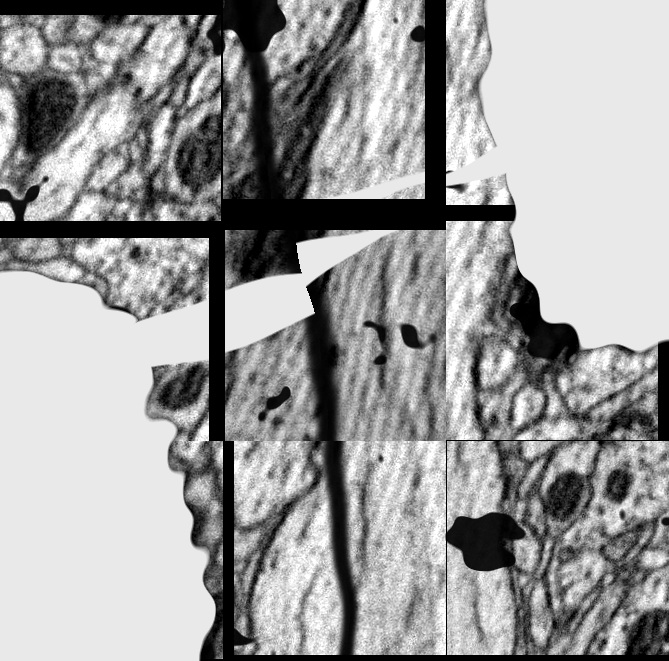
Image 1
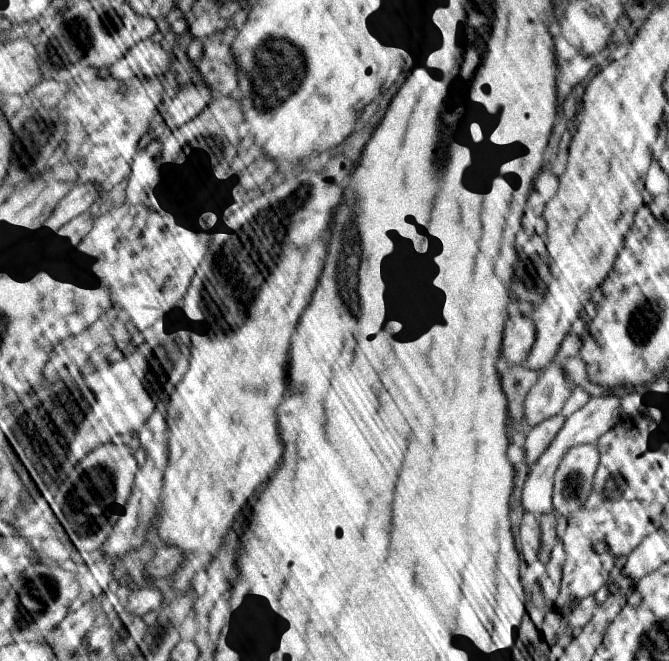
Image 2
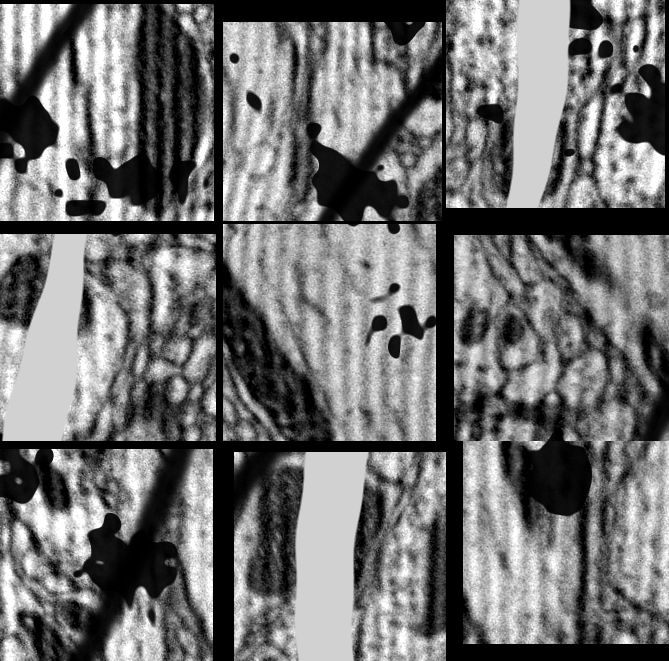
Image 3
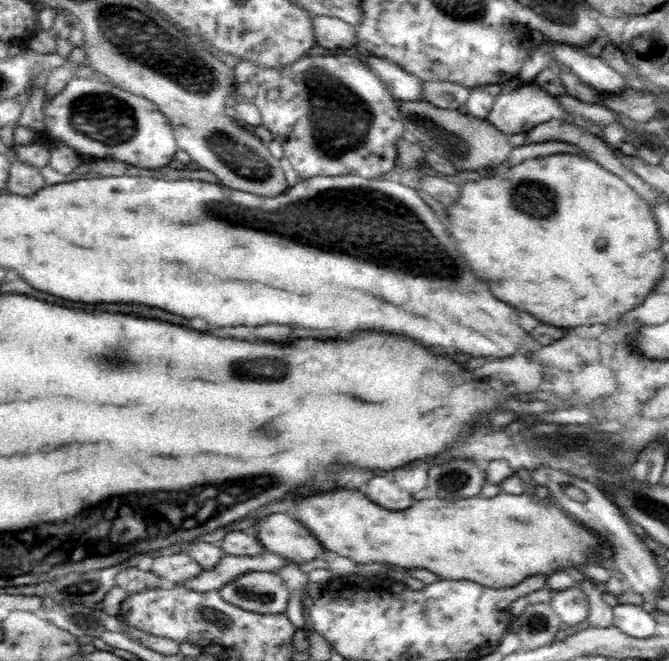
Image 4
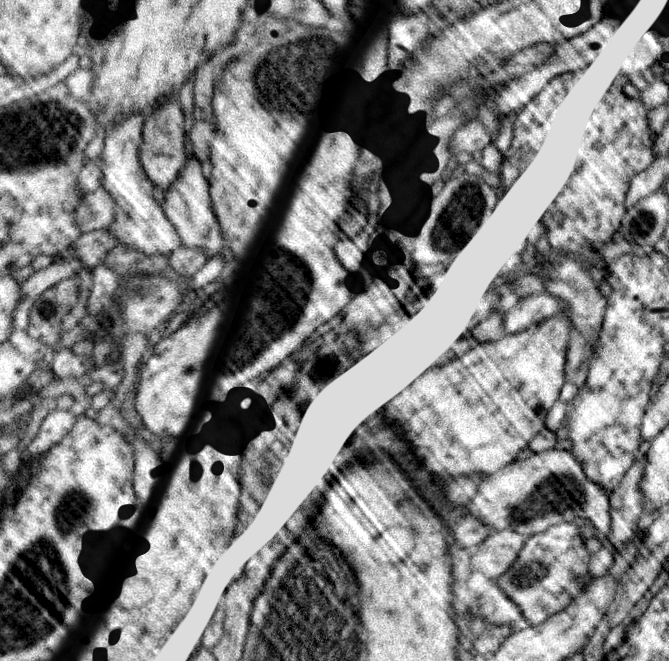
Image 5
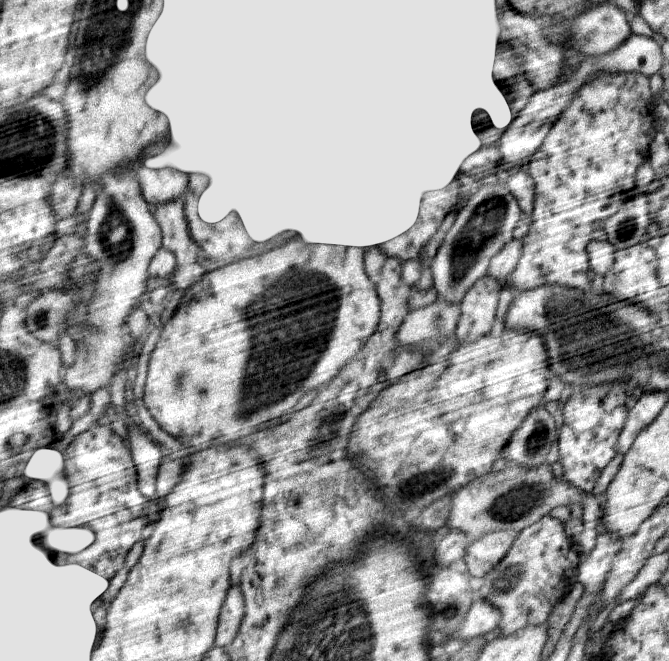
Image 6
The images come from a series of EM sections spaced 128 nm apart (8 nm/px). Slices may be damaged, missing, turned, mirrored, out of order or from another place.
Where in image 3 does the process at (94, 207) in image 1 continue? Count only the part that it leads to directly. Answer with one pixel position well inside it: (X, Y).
(628, 45)

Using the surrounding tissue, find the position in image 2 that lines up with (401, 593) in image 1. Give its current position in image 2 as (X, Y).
(397, 579)

